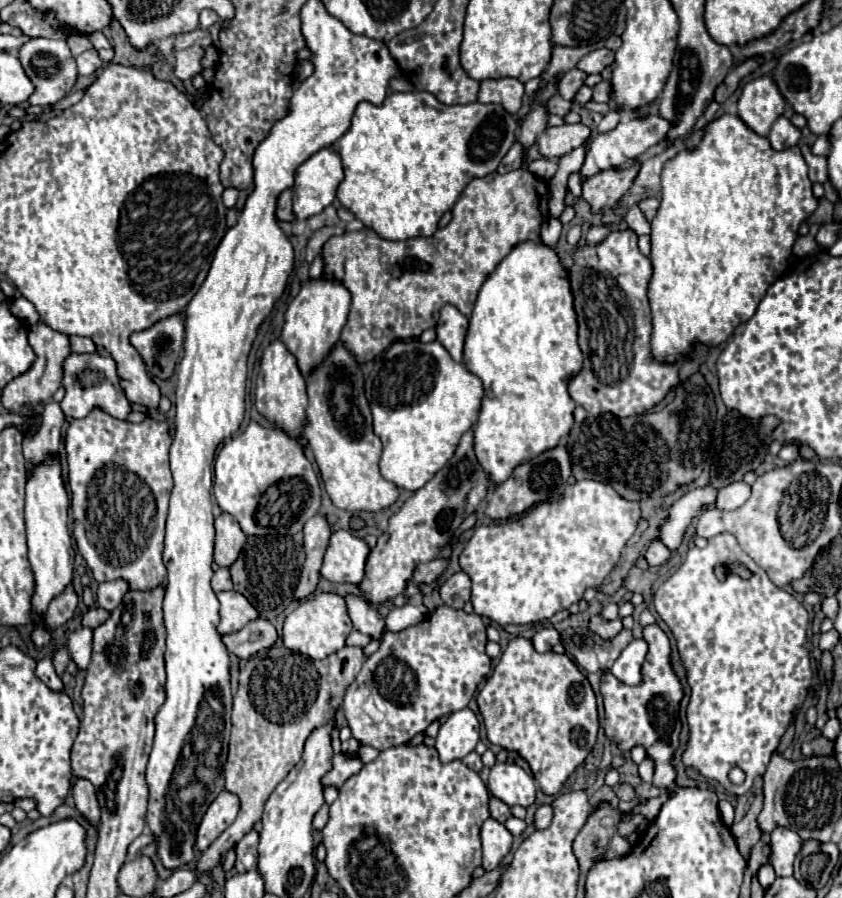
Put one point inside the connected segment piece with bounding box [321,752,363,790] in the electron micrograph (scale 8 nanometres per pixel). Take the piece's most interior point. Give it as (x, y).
(344, 766)

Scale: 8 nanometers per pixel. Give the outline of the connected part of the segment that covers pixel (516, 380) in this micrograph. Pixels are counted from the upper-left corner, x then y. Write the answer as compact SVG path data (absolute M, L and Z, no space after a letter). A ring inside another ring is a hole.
M525 240L485 280L469 318L463 362L469 372L481 378L485 390L475 424L475 454L493 484L505 482L515 466L557 446L569 434L575 402L567 392L567 384L581 370L583 356L577 346L577 316L573 312L569 276L565 276L555 246L547 246L541 240Z

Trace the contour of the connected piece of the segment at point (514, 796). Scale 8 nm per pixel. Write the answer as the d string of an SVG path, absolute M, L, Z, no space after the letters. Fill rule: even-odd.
M497 762L491 768L487 788L495 798L503 800L507 806L523 806L523 808L529 808L535 802L537 794L533 776L529 776L517 764L503 762Z

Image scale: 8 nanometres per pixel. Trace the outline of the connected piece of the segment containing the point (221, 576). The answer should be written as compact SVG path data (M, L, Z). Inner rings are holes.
M217 568L217 572L213 574L211 586L215 592L223 592L223 590L233 590L233 582L229 576L229 568Z

